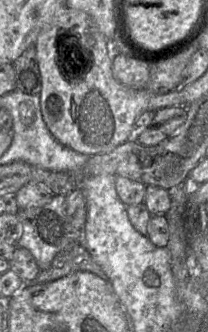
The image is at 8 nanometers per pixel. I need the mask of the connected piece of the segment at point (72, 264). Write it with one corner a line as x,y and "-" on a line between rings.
82,242
70,244
59,252
46,270
41,270
35,283
47,283
77,271
91,272
107,280
100,266
92,259

